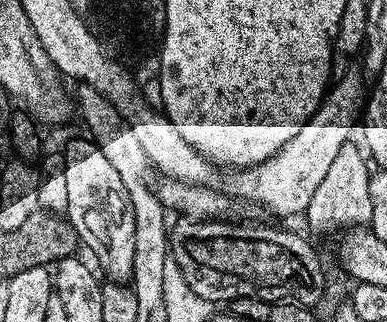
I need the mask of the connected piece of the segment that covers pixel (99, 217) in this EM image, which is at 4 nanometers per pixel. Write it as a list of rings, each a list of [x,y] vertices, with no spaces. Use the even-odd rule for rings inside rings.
[[[91,139],[84,141],[72,141],[62,149],[64,156],[64,171],[66,173],[68,207],[66,218],[72,225],[79,237],[79,244],[96,256],[95,264],[102,270],[103,276],[109,282],[127,282],[132,275],[134,267],[134,215],[130,211],[128,204],[128,192],[126,187],[122,187],[122,178],[118,171],[102,155],[102,151],[97,147],[96,142]]]

